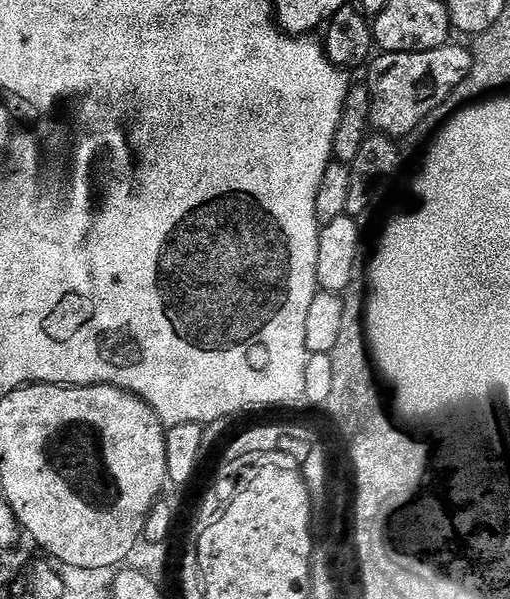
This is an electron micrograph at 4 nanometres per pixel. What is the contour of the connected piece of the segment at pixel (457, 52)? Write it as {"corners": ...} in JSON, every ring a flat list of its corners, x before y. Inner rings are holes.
{"corners":[[454,43,439,46,433,50,414,51,413,53,382,52,374,56,367,67,370,93,370,126,378,133,392,139,404,139,416,129,437,107,445,101,468,76,472,68,470,48]]}

